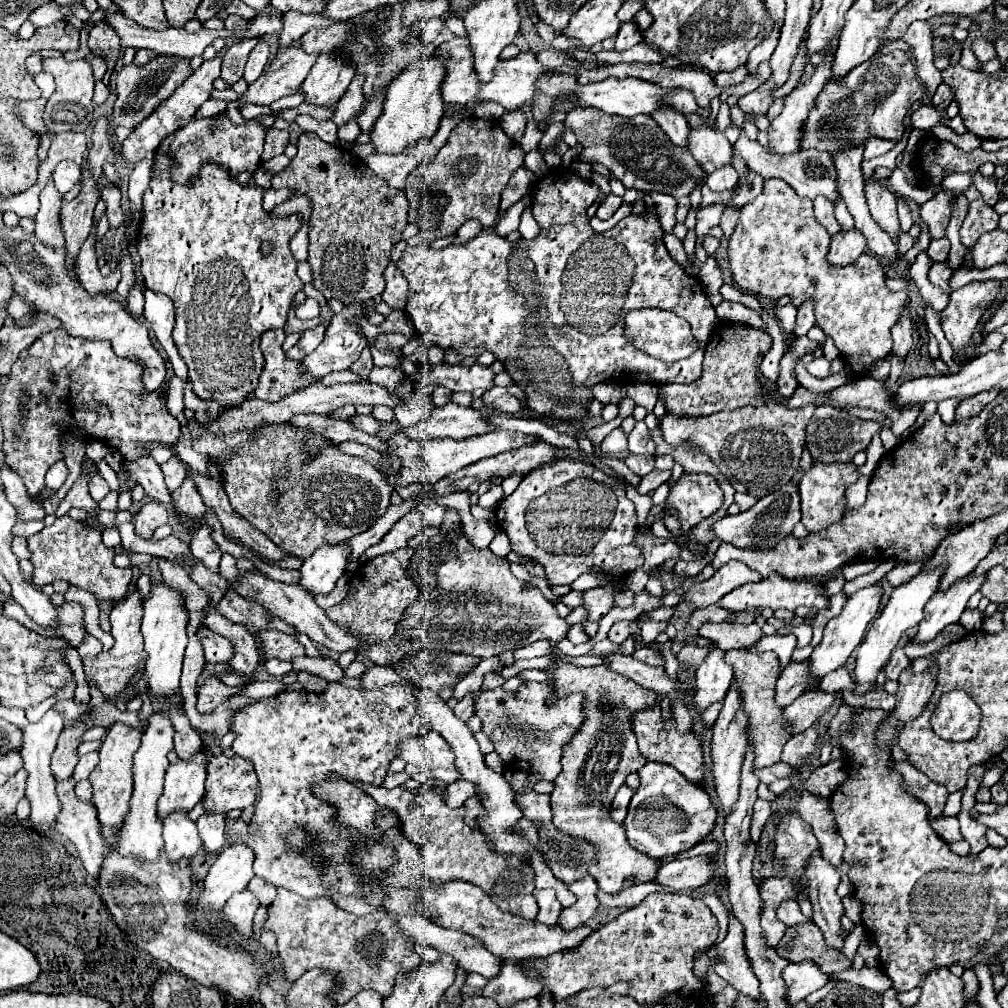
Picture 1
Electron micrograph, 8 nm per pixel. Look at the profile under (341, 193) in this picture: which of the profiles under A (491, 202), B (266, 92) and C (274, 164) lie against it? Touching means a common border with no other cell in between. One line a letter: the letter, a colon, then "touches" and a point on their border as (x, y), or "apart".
A: touches (407, 205)
B: apart
C: touches (285, 167)

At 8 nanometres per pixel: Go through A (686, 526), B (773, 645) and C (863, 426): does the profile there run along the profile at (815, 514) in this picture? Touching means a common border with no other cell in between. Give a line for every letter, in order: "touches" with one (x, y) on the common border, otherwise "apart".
A: apart
B: apart
C: touches (834, 462)

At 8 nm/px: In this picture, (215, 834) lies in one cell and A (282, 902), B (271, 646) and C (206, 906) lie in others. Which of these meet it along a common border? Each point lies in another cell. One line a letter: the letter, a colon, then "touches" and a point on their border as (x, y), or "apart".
A: apart
B: apart
C: touches (220, 852)

